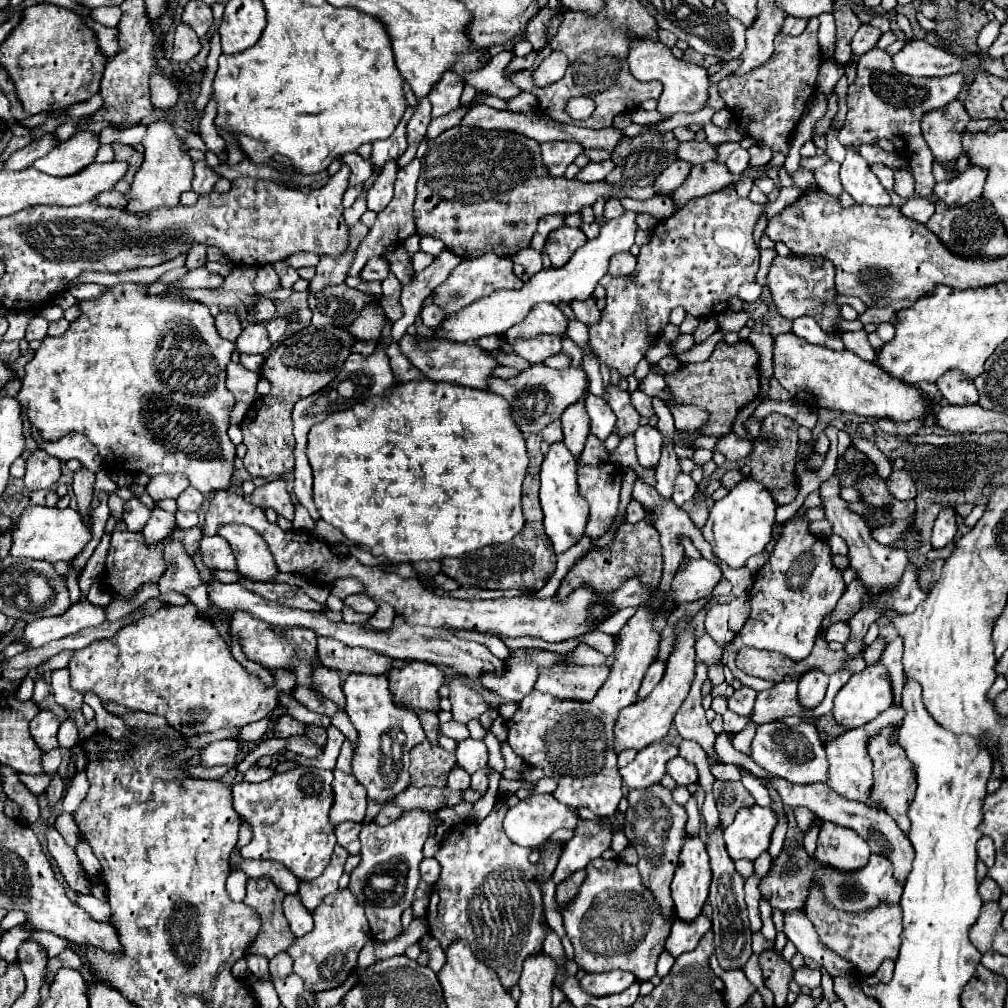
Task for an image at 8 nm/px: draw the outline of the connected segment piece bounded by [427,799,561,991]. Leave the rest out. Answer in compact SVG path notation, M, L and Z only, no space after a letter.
M497 799L497 805L499 807L479 823L463 821L453 825L441 843L435 855L441 863L441 875L431 891L427 923L429 933L441 943L443 951L447 951L453 941L465 939L473 955L497 971L503 987L509 991L519 981L525 957L543 947L545 931L539 925L543 901L535 879L555 871L561 843L541 847L541 859L531 863L531 849L515 845L503 831L507 805L501 799Z

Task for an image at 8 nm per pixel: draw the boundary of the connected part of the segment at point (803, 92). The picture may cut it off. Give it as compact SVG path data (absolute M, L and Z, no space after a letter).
M809 17L805 31L797 37L777 35L775 51L761 67L741 75L725 77L719 81L719 95L727 109L735 115L737 123L745 121L745 133L757 143L767 145L773 153L789 153L791 135L803 115L807 99L815 93L817 69L821 63L821 49L817 41L817 17Z

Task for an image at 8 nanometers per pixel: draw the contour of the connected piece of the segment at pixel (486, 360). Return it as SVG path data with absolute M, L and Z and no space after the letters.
M409 333L403 335L403 339L397 341L401 353L419 369L423 371L431 381L443 381L443 383L455 383L465 387L477 387L485 389L485 379L493 373L493 367L497 365L495 359L491 359L477 343L453 343L449 339L441 339L435 343L435 349L429 349L429 341L421 337L413 337Z

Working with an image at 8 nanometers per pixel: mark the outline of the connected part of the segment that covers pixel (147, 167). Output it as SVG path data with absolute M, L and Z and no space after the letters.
M159 121L159 123L149 125L147 135L143 137L141 143L145 147L145 161L135 173L131 189L125 193L127 205L123 207L123 211L129 211L137 217L143 217L145 213L157 207L179 205L179 195L191 189L191 179L193 179L193 161L187 155L187 147L175 135L169 123Z

